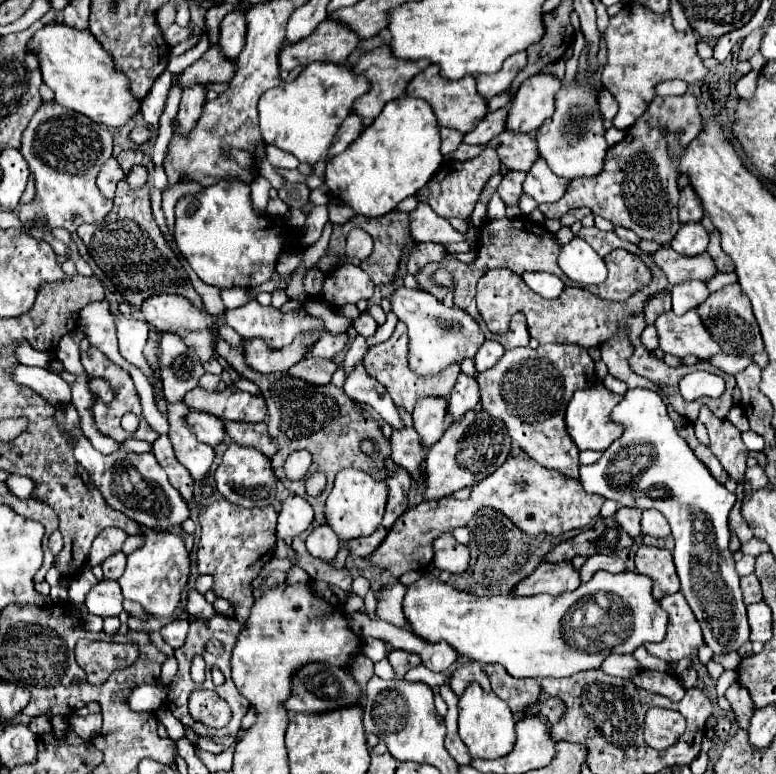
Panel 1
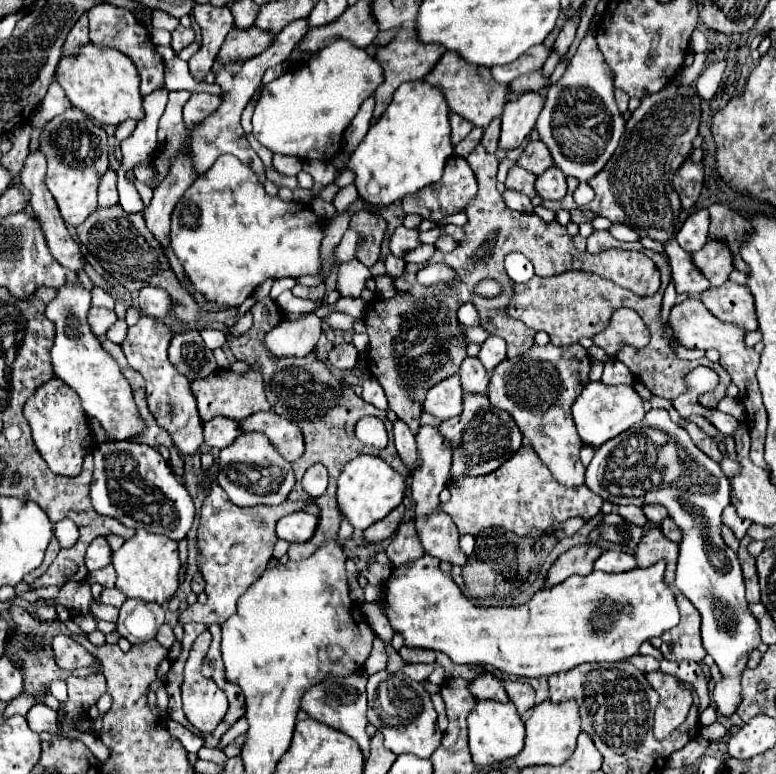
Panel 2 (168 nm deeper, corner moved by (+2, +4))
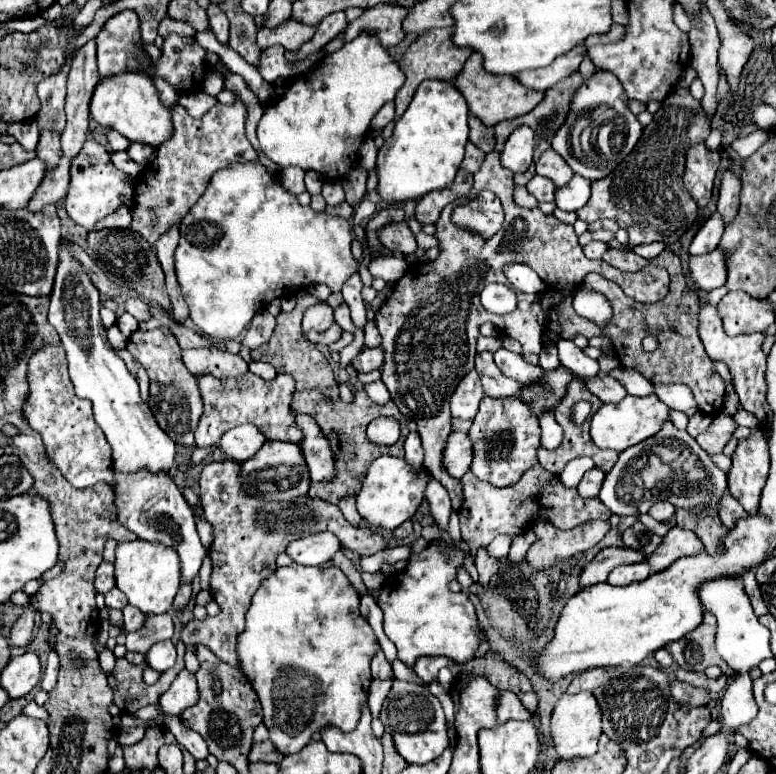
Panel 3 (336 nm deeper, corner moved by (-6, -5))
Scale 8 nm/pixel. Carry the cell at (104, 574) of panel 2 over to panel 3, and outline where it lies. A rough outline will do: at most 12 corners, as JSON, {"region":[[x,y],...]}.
{"region":[[115,587],[105,595],[105,605],[123,609],[125,595]]}

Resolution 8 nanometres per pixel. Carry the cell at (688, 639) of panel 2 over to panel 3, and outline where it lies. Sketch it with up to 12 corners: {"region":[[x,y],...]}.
{"region":[[713,613],[667,645],[685,671],[725,665],[715,651]]}

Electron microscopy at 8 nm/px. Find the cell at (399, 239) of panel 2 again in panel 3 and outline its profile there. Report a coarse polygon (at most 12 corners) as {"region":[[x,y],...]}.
{"region":[[389,223],[379,231],[379,241],[389,251],[403,255],[417,249],[407,225]]}

